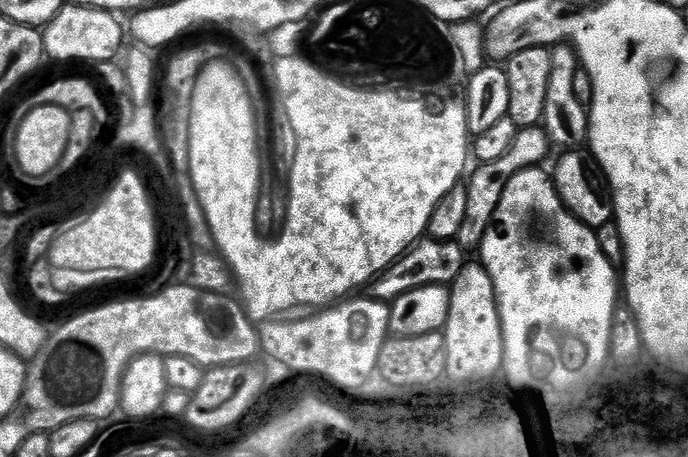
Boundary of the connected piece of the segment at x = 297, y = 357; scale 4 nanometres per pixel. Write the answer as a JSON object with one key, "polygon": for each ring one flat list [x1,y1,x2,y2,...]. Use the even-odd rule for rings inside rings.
{"polygon":[[349,298,315,314,305,315,308,316,305,320,265,323,259,329,263,351,269,357,278,356,280,360,287,360,293,368,324,372,325,375,340,378,343,383,363,389,367,380,377,375,378,354,390,336,389,305,375,298,356,299,360,298]]}

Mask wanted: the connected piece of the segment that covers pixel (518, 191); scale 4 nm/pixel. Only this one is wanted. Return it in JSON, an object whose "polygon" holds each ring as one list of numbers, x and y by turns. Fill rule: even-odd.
{"polygon":[[543,167,527,168,518,174,514,174,514,178,510,178,510,182,504,187,504,192,500,195,498,202,498,210,494,214,492,224,486,230,484,240,480,243,478,249,479,263,490,274,490,278,496,287,496,301,500,307,500,325,502,326,502,334,504,342,522,342,528,337,528,331,531,328,537,328,539,324,560,324,560,328,568,328,568,332,580,332,580,336,584,336,584,340,588,340,588,348,604,350,605,342,613,342,614,334,612,334,612,315,616,312,616,288,618,292,618,272,613,268,612,263,602,254,602,246,598,242,596,232,591,228,587,228,577,216,573,216,568,211,568,207,562,202,562,198,558,194,555,183,544,173]]}

